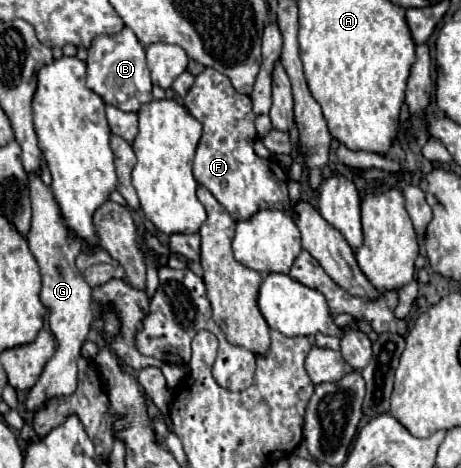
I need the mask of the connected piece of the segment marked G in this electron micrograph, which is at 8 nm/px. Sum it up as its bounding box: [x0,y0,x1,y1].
[26,172,94,410]

